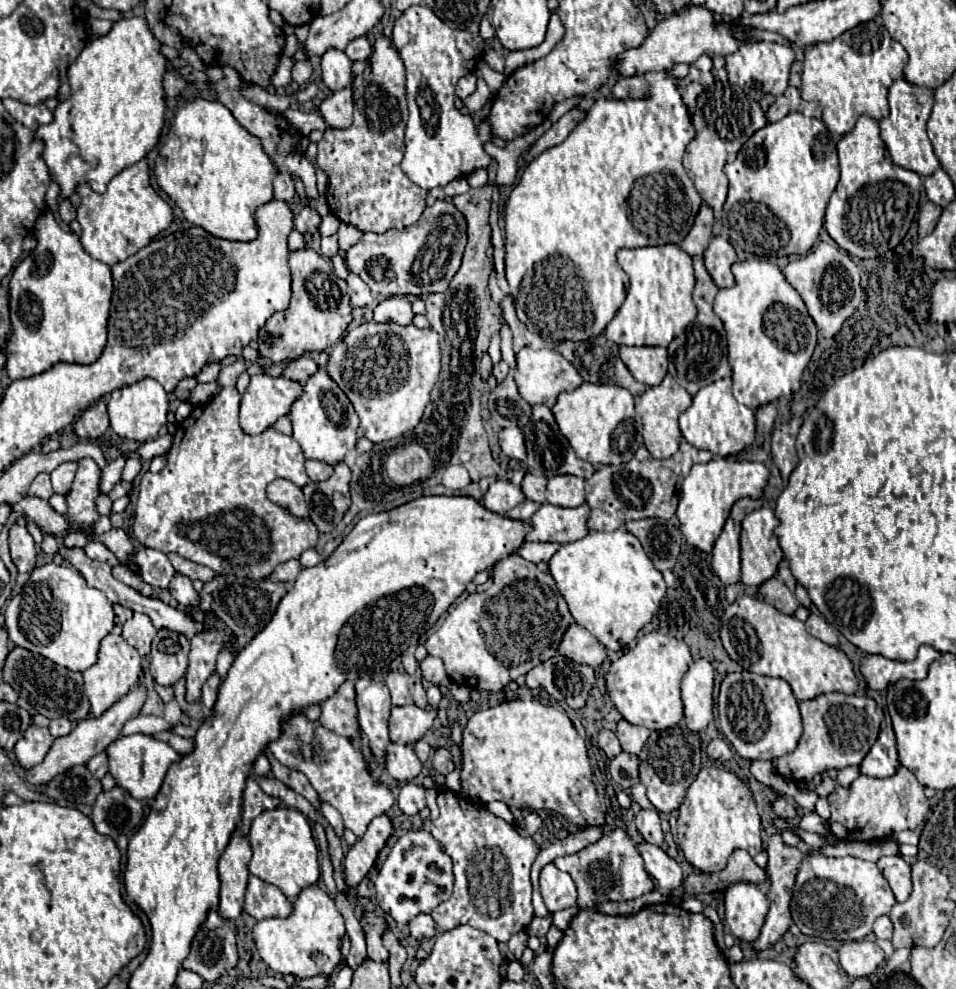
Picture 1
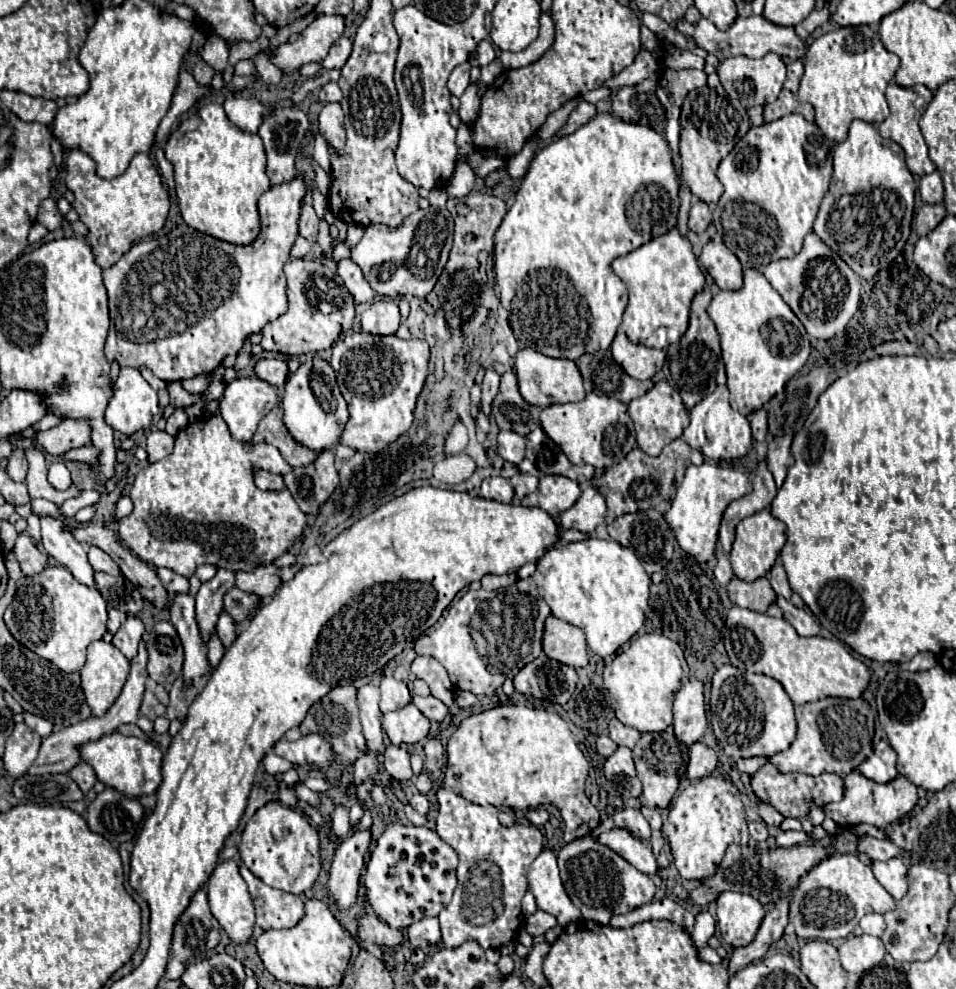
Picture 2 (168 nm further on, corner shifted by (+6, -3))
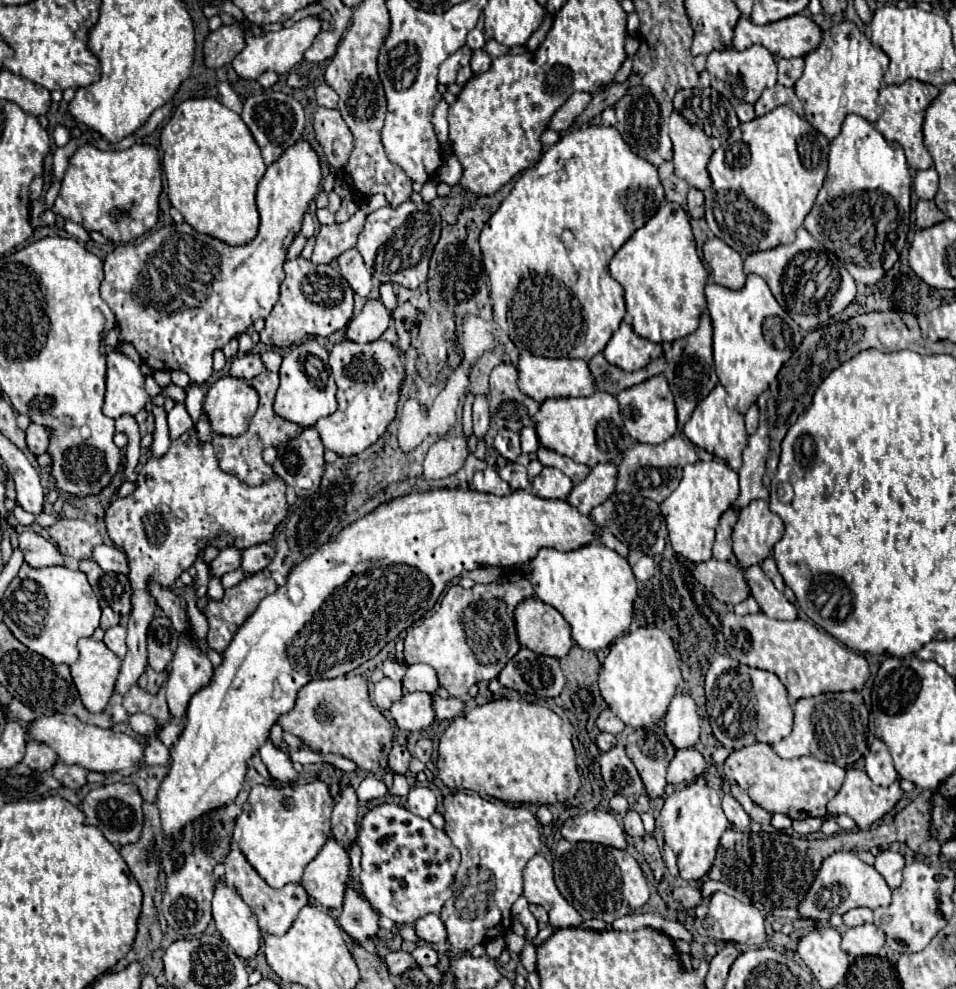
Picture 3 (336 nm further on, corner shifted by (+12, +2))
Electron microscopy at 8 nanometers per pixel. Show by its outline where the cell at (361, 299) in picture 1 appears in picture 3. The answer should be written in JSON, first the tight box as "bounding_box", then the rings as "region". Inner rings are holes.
{"bounding_box":[338,248,372,296],"region":[[[350,248],[344,254],[340,254],[338,268],[340,268],[340,274],[344,274],[344,278],[348,280],[348,284],[352,286],[352,290],[356,294],[360,294],[360,296],[370,294],[372,276],[368,274],[368,270],[364,266],[364,260],[362,260],[362,256],[356,248]]]}

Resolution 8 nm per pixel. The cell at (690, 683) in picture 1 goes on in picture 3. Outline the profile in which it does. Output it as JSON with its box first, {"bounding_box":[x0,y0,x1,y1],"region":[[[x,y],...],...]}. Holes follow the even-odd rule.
{"bounding_box":[664,692,700,750],"region":[[[678,692],[664,716],[664,732],[676,750],[694,748],[700,742],[700,718],[688,694]]]}

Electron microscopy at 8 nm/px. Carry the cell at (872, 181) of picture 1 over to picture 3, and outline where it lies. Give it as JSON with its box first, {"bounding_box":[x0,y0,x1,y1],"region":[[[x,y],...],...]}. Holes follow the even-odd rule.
{"bounding_box":[804,114,912,284],"region":[[[848,114],[842,132],[830,142],[828,176],[814,208],[804,220],[804,228],[826,250],[838,256],[856,284],[876,284],[896,264],[906,244],[911,190],[912,177],[902,146],[898,142],[886,142],[886,138],[862,116]],[[892,226],[900,226],[900,232],[894,232]],[[886,260],[888,270],[884,268]]]}

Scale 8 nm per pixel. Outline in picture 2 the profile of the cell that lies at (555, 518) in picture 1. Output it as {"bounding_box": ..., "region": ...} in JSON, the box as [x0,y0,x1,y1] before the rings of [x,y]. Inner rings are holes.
{"bounding_box":[558,487,606,535],"region":[[[588,487],[570,509],[558,515],[558,525],[560,529],[576,529],[586,535],[592,535],[594,529],[604,523],[604,511],[606,503],[602,495],[598,495],[594,487]]]}

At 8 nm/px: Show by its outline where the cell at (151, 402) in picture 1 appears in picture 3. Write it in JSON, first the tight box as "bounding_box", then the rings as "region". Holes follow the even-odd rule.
{"bounding_box":[104,352,150,418],"region":[[[110,352],[104,414],[110,418],[120,418],[122,414],[138,414],[148,400],[150,396],[144,390],[144,374],[140,372],[140,366],[120,352]]]}

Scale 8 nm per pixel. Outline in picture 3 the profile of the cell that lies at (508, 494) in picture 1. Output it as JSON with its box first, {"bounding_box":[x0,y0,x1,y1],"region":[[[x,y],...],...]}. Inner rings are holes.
{"bounding_box":[472,468,512,496],"region":[[[486,468],[482,472],[476,472],[474,474],[474,480],[472,480],[472,486],[478,492],[488,492],[488,494],[494,494],[494,496],[508,496],[508,494],[512,494],[510,486],[492,468]]]}

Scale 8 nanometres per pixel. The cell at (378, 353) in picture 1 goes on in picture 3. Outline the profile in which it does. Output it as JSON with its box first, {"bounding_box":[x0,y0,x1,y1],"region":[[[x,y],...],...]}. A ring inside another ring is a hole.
{"bounding_box":[316,340,404,456],"region":[[[342,340],[334,344],[330,352],[330,368],[338,384],[338,410],[316,422],[322,446],[338,456],[354,456],[370,448],[388,428],[396,416],[400,398],[400,386],[404,380],[404,368],[400,362],[400,350],[386,340],[372,344],[358,344]]]}

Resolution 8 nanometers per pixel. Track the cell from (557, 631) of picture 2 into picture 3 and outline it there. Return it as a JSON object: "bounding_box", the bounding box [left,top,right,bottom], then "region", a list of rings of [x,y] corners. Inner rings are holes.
{"bounding_box":[514,598,572,658],"region":[[[526,598],[514,610],[518,642],[542,656],[562,658],[572,648],[570,626],[562,614],[540,598]]]}

